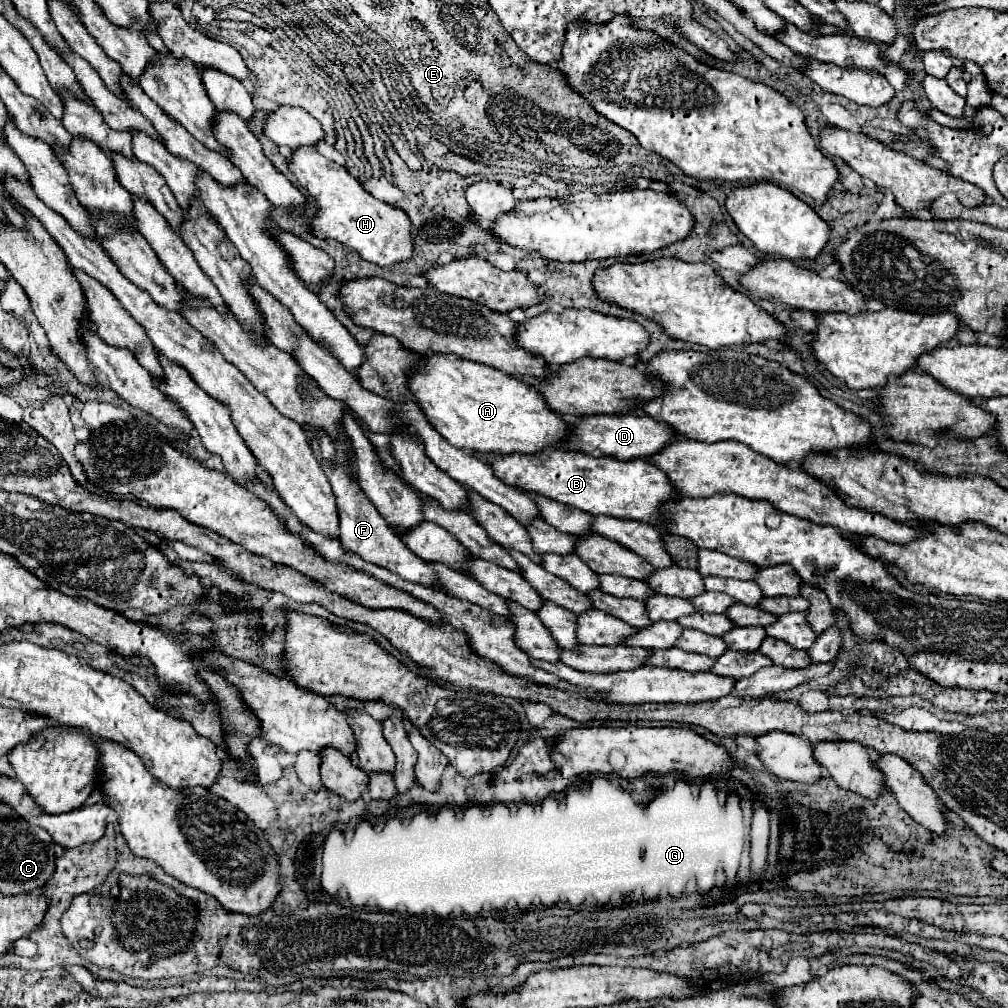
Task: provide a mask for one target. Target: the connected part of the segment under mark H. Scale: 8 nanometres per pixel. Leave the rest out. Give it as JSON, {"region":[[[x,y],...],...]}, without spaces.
{"region":[[[304,147],[292,151],[288,167],[318,205],[318,211],[308,221],[312,235],[320,239],[334,239],[346,247],[352,247],[362,259],[380,267],[388,267],[412,255],[408,215],[402,209],[374,199],[342,165],[322,157],[314,147]]]}

